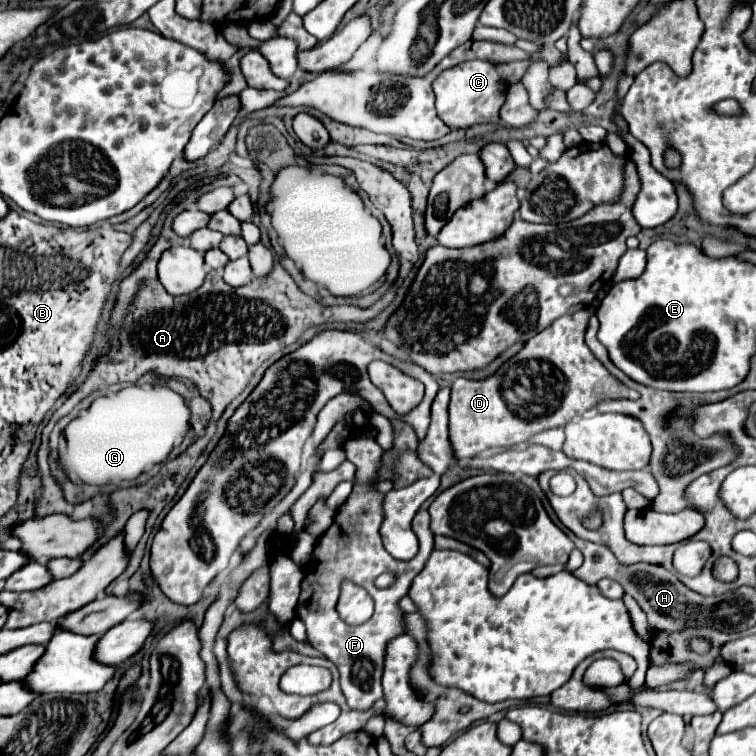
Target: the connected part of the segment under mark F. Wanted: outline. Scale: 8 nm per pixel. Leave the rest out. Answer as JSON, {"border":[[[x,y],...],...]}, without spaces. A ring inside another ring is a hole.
{"border":[[[356,437],[344,443],[344,453],[346,459],[350,459],[356,465],[354,489],[348,495],[348,499],[336,509],[334,525],[330,525],[330,529],[322,537],[318,537],[310,553],[312,559],[308,559],[308,563],[304,565],[304,579],[296,603],[296,617],[304,621],[312,647],[318,649],[324,657],[328,657],[338,667],[340,685],[348,705],[356,711],[366,711],[376,699],[380,699],[380,679],[382,679],[386,645],[394,637],[406,633],[404,611],[398,607],[398,601],[408,595],[412,579],[420,573],[420,569],[428,561],[434,549],[434,533],[430,531],[428,511],[420,511],[412,523],[420,539],[418,555],[410,561],[392,559],[392,555],[384,549],[380,539],[380,525],[384,521],[384,509],[382,509],[384,493],[376,491],[374,487],[380,475],[384,451],[376,443],[376,439]],[[384,571],[396,573],[396,585],[388,589],[378,589],[374,585],[374,579]],[[344,581],[352,581],[364,587],[368,595],[374,599],[374,615],[362,625],[348,625],[338,617],[336,603],[340,597],[340,585]]]}

